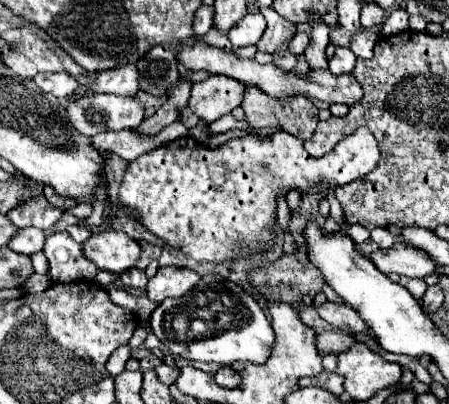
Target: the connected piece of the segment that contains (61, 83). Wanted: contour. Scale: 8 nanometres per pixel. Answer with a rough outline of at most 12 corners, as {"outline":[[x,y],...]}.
{"outline":[[68,72],[34,76],[40,90],[68,98],[78,82]]}

